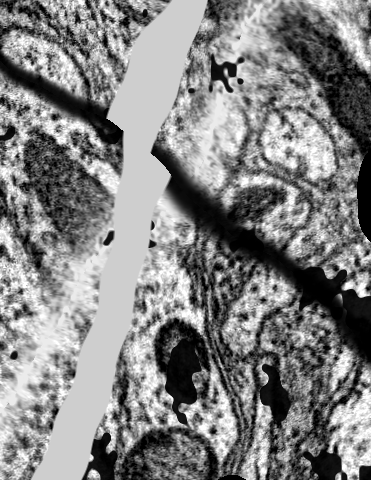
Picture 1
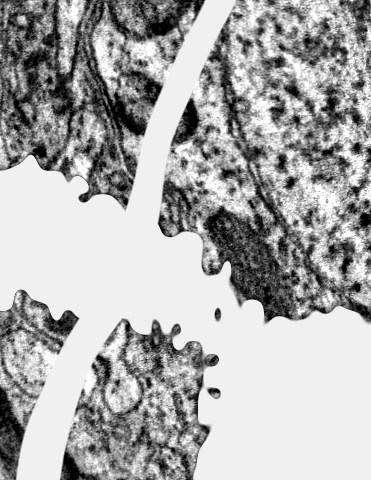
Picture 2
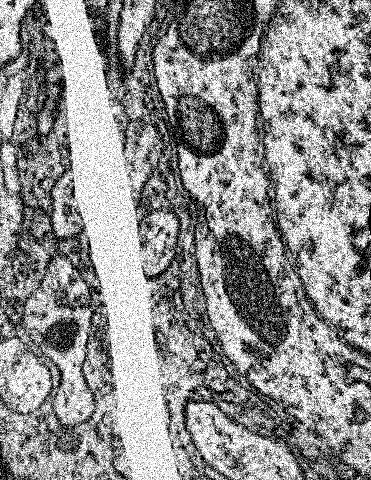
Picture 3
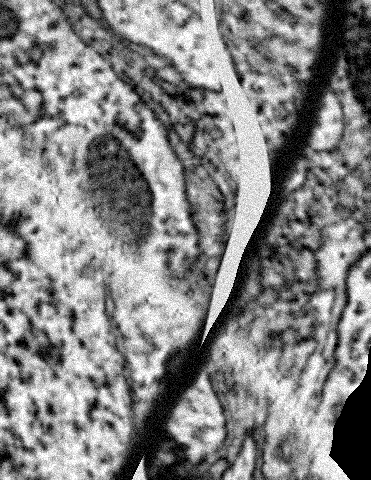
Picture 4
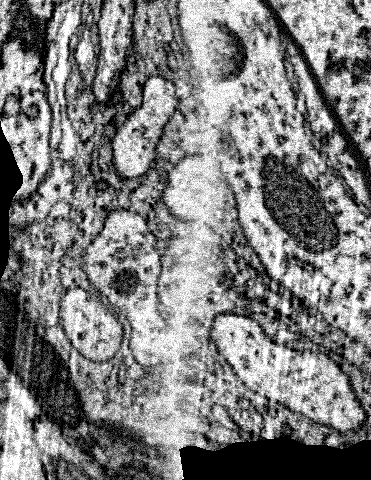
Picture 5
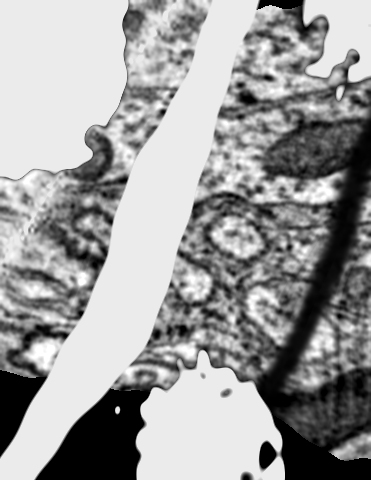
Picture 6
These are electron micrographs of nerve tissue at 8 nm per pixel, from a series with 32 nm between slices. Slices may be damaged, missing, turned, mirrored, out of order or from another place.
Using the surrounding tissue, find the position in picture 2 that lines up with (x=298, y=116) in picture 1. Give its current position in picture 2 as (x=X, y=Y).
(x=32, y=389)

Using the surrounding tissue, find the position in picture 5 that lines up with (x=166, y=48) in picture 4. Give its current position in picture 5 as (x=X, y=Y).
(x=276, y=351)

